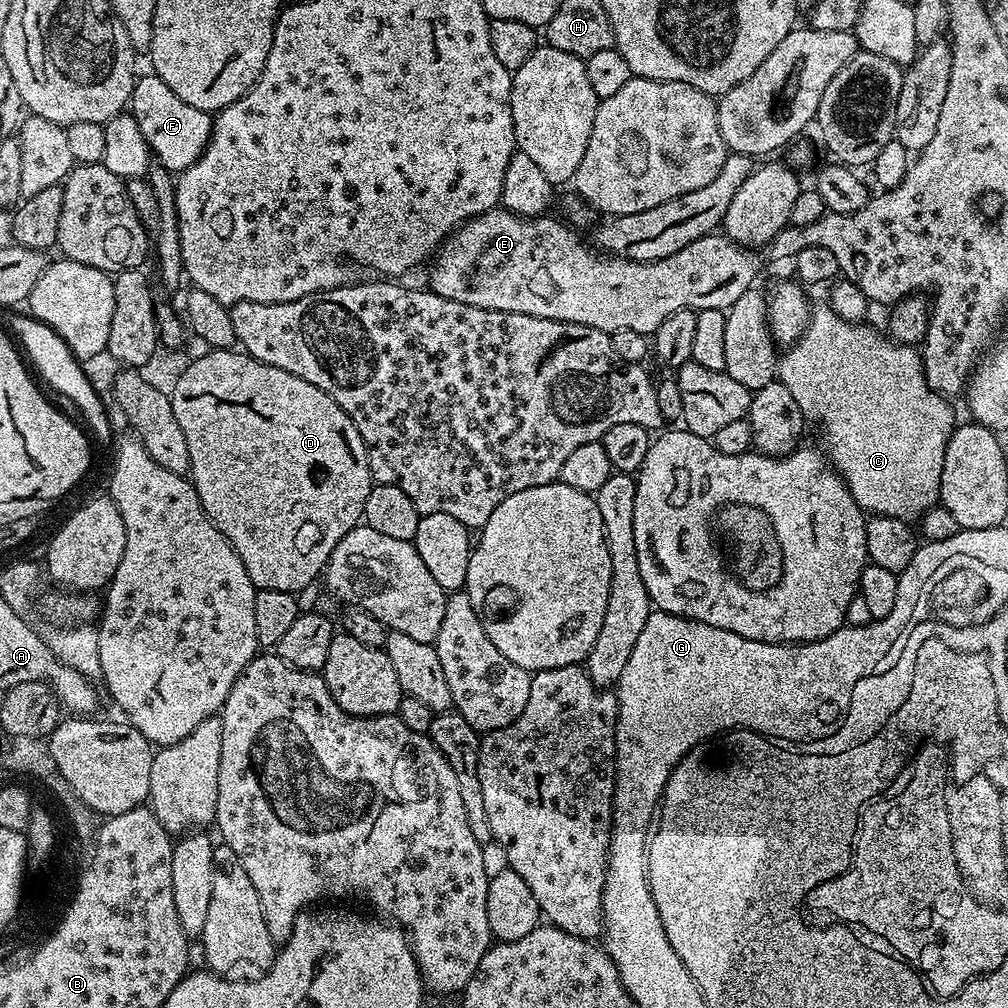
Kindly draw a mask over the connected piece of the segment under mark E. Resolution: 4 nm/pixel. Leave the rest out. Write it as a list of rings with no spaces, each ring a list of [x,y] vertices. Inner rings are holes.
[[[497,206],[491,208],[489,212],[483,212],[482,215],[476,216],[472,220],[467,220],[466,223],[459,225],[456,231],[440,245],[434,257],[436,269],[432,272],[431,291],[437,292],[442,298],[450,298],[454,302],[462,302],[463,304],[478,306],[486,310],[517,312],[518,314],[530,314],[534,318],[550,318],[551,320],[561,320],[571,324],[594,326],[598,330],[609,334],[618,330],[638,330],[638,334],[651,337],[652,333],[658,330],[658,326],[662,326],[662,322],[666,322],[666,318],[670,318],[670,314],[687,308],[691,308],[696,312],[718,310],[719,308],[727,310],[734,302],[738,302],[738,298],[742,298],[742,294],[746,294],[748,288],[757,283],[756,275],[760,272],[760,260],[756,256],[759,255],[753,249],[745,248],[743,244],[737,244],[736,241],[723,234],[713,234],[698,238],[698,242],[690,242],[690,246],[682,246],[682,250],[678,250],[678,254],[670,254],[670,258],[662,258],[661,260],[627,260],[621,256],[601,254],[592,246],[587,248],[580,241],[581,233],[577,229],[569,226],[563,219],[551,220],[550,217],[551,215],[548,214],[539,218],[515,216],[507,208]]]

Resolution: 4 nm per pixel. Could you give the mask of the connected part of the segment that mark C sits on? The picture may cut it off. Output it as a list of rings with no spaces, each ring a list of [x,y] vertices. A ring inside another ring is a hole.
[[[831,306],[824,308],[813,307],[808,317],[808,325],[804,327],[804,333],[791,341],[788,353],[781,355],[778,360],[778,380],[790,390],[794,402],[798,402],[798,410],[802,410],[805,421],[814,423],[820,427],[820,440],[822,451],[828,458],[829,464],[844,480],[844,485],[850,490],[854,502],[864,509],[865,513],[872,516],[889,516],[907,522],[915,522],[920,515],[923,517],[937,507],[940,498],[940,483],[942,482],[942,462],[946,458],[946,442],[952,437],[953,428],[957,427],[958,420],[952,417],[952,408],[947,399],[936,393],[930,387],[924,377],[924,361],[921,353],[912,346],[901,346],[893,342],[887,335],[879,336],[872,328],[860,328],[859,323],[845,320],[838,315]]]

